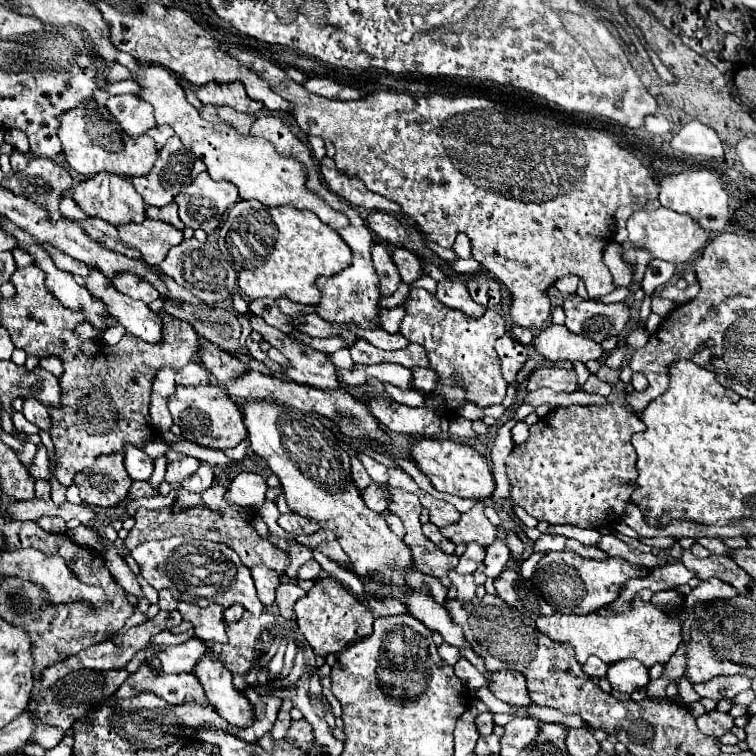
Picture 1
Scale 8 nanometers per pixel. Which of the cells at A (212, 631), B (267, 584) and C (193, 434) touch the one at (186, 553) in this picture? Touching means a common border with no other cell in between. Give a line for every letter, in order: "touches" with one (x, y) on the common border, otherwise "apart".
A: touches (200, 606)
B: touches (256, 589)
C: apart

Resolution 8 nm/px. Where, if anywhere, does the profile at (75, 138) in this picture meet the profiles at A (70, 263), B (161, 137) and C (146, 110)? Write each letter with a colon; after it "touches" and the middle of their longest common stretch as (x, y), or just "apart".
A: apart
B: touches (153, 140)
C: touches (120, 124)

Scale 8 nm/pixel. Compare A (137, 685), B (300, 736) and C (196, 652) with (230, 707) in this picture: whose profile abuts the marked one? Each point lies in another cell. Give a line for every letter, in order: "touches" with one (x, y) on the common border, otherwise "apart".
A: touches (201, 686)
B: apart
C: touches (198, 660)

